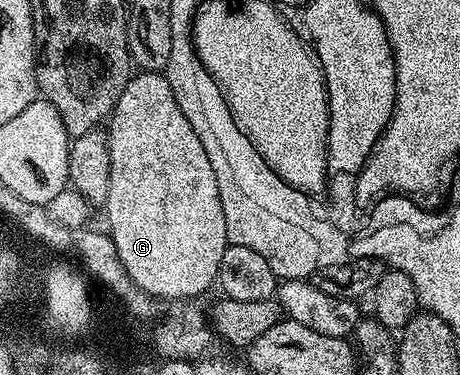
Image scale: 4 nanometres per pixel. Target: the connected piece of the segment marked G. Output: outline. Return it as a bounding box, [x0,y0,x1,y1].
[104,72,228,299]

